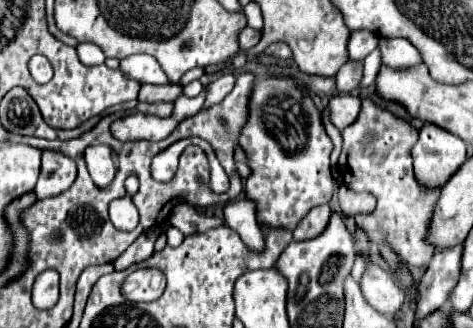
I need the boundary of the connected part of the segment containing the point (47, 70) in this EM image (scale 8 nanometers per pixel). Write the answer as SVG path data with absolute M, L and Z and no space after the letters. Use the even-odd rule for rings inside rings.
M33 56L29 60L29 72L31 72L33 80L39 82L39 84L45 84L53 78L53 68L51 68L49 60L43 58L43 56Z

